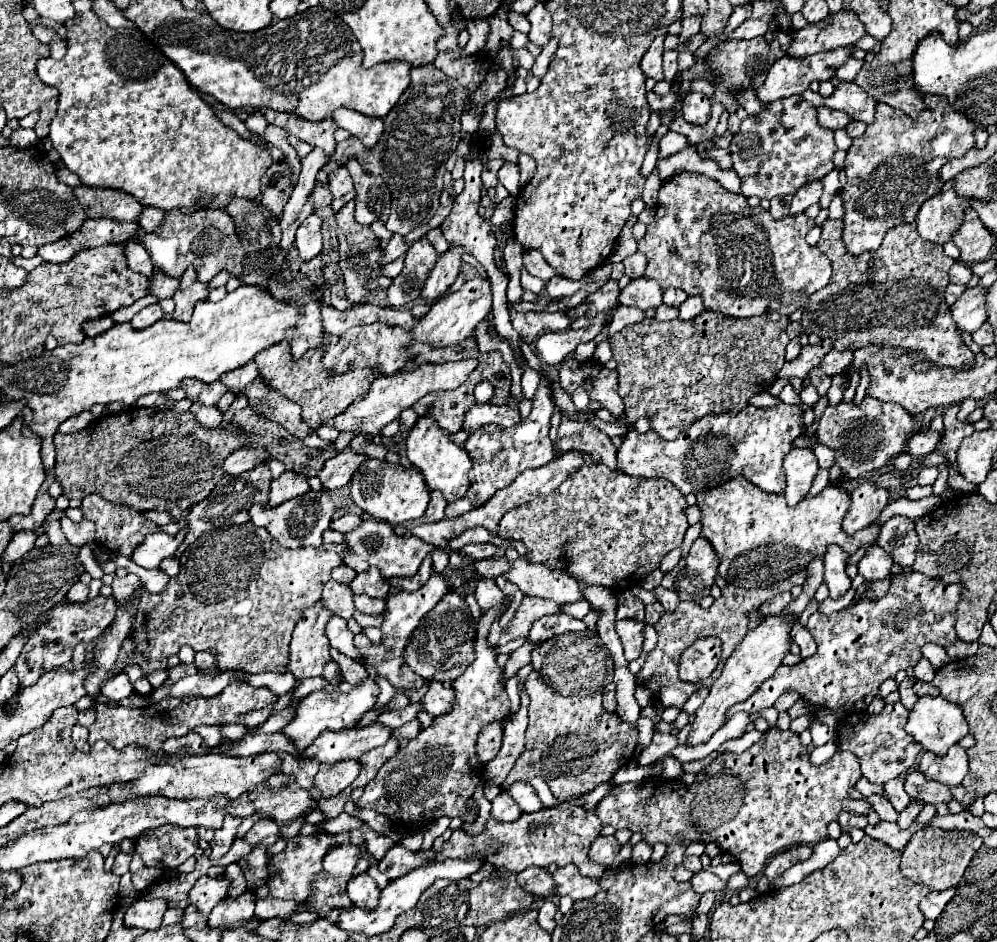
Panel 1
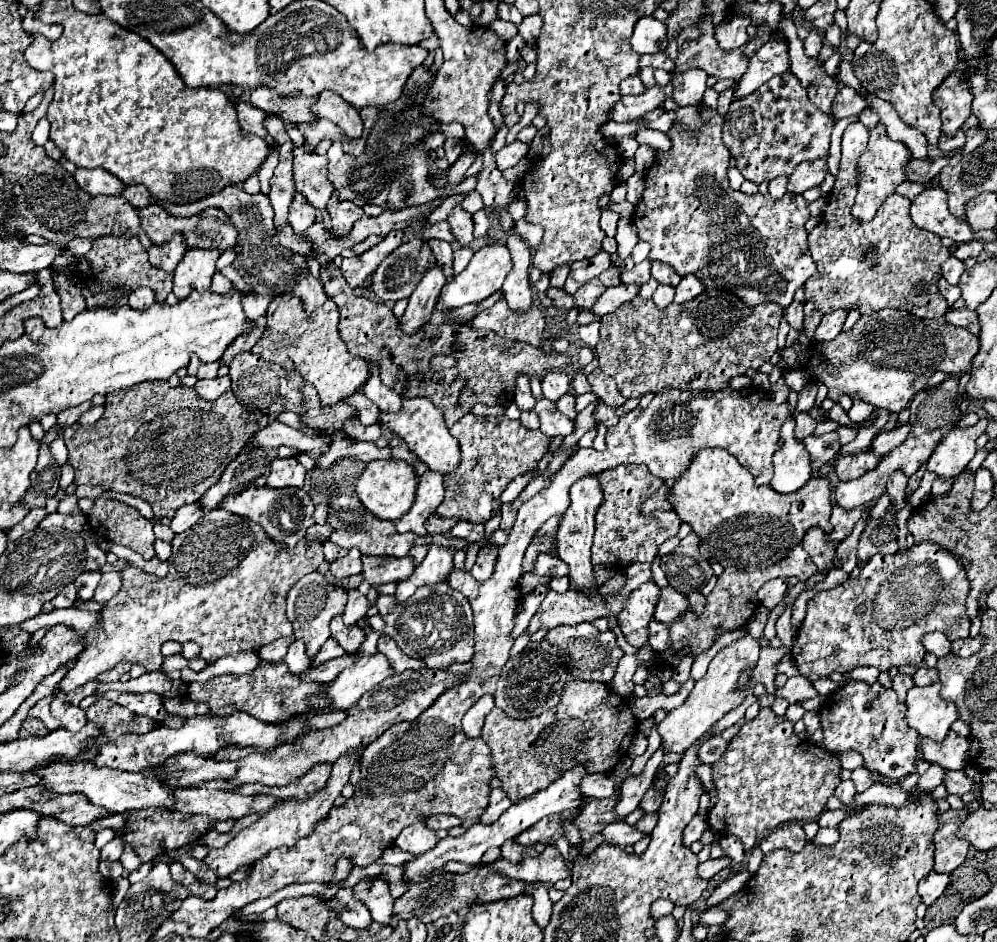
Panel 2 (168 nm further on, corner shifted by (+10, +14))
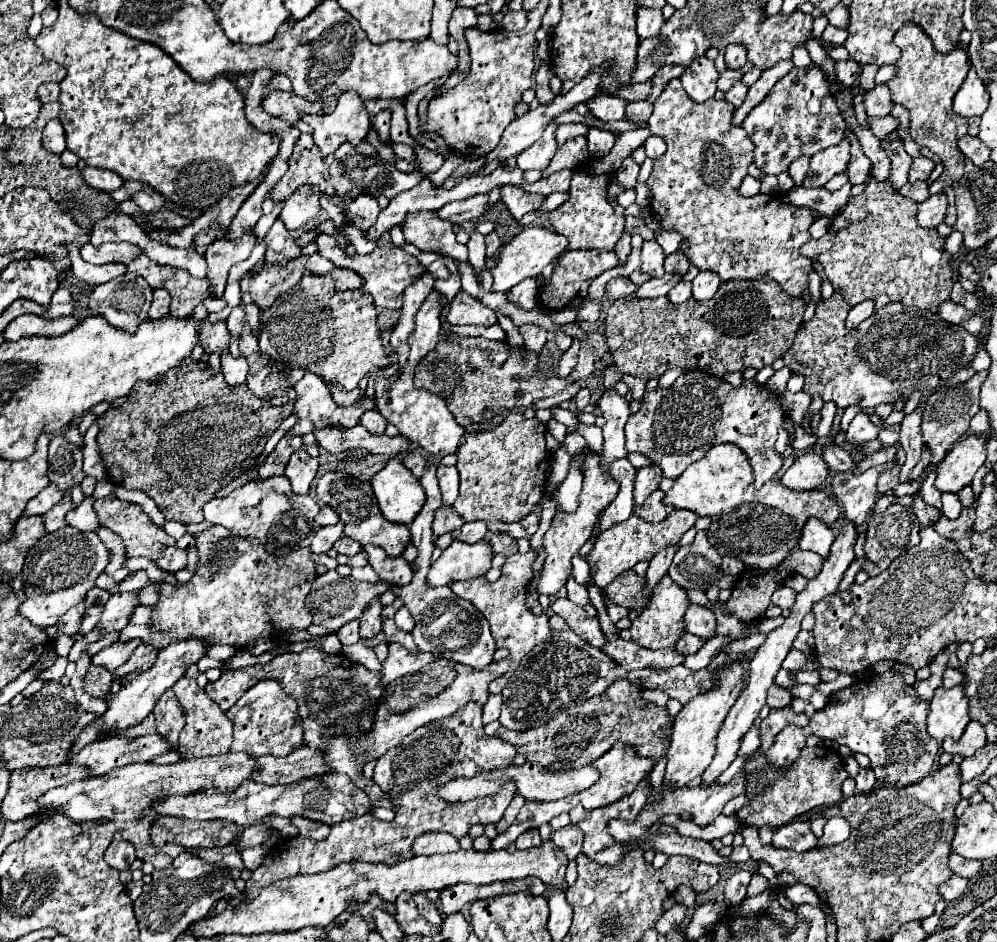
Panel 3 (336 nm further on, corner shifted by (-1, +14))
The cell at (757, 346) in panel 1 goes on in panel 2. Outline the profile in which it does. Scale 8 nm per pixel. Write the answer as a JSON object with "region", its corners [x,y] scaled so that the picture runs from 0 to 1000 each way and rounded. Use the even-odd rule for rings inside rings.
{"region":[[[712,306],[702,314],[692,318],[690,323],[672,323],[668,327],[660,327],[654,318],[636,316],[614,333],[604,335],[602,346],[602,363],[598,367],[598,378],[602,382],[602,391],[606,397],[614,399],[620,408],[620,416],[626,423],[642,423],[648,416],[662,418],[668,412],[680,414],[726,414],[732,410],[732,401],[748,397],[750,391],[760,393],[766,384],[774,380],[780,372],[778,355],[780,344],[784,340],[786,329],[776,323],[762,323],[758,327],[746,325],[736,312]]]}

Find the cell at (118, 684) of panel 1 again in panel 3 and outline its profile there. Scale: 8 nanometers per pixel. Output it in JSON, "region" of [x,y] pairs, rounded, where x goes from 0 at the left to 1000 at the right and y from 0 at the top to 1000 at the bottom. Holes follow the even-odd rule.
{"region":[[[139,686],[135,692],[133,692],[133,696],[123,705],[123,707],[119,707],[113,715],[115,718],[125,718],[125,715],[131,715],[131,713],[135,713],[139,707],[143,707],[145,703],[155,703],[155,699],[157,699],[157,694],[159,694],[159,690],[155,690],[155,686]]]}

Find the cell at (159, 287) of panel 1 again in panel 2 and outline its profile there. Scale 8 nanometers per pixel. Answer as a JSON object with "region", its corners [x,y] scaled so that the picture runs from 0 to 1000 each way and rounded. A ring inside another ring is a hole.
{"region":[[[181,248],[175,255],[166,257],[164,261],[154,261],[154,259],[150,261],[148,270],[150,270],[150,280],[154,285],[160,285],[164,289],[173,289],[179,282],[181,274],[187,268],[187,261],[185,259],[177,259],[177,255],[181,255]]]}

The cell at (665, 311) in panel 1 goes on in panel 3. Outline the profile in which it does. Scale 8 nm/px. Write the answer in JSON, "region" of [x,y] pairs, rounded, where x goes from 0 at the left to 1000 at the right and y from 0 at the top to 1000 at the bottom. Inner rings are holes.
{"region":[[[683,297],[677,306],[673,306],[673,310],[669,312],[669,316],[675,321],[675,323],[683,323],[683,321],[687,321],[689,316],[693,314],[693,299],[687,299],[687,297]]]}

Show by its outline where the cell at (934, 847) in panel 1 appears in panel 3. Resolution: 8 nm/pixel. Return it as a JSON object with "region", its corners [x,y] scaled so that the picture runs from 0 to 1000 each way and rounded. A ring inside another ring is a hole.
{"region":[[[954,907],[952,909],[952,921],[966,932],[976,932],[978,928],[984,926],[984,915],[982,913],[970,913],[970,911],[964,911],[960,907]]]}

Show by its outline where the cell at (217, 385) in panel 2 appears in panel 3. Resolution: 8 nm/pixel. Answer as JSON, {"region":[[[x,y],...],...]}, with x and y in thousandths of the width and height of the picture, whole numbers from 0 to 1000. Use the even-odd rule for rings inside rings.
{"region":[[[230,372],[224,374],[224,378],[222,378],[222,393],[226,397],[226,406],[228,408],[238,410],[238,408],[246,406],[248,391],[250,391],[250,386],[248,386],[246,378],[238,378],[236,380],[236,378],[232,378]]]}

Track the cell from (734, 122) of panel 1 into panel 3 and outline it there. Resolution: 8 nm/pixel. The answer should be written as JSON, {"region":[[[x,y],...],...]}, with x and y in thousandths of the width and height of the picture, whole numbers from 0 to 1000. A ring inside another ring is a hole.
{"region":[[[739,87],[731,98],[727,98],[727,106],[729,106],[729,108],[733,108],[733,110],[739,115],[739,113],[743,113],[743,110],[745,110],[749,96],[751,96],[751,91],[747,91],[745,87]]]}

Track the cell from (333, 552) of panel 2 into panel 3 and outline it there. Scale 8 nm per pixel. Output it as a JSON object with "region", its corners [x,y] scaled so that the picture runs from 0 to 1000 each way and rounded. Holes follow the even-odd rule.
{"region":[[[342,569],[342,571],[336,575],[334,582],[336,582],[340,588],[346,588],[346,590],[356,590],[358,586],[362,586],[362,577],[356,575],[356,573],[352,573],[352,571],[348,571],[348,569]]]}

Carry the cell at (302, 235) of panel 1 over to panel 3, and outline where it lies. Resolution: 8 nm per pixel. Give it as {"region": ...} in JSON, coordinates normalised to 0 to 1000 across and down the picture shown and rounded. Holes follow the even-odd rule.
{"region":[[[306,195],[300,197],[286,214],[280,227],[280,234],[288,244],[304,242],[310,234],[316,234],[320,227],[320,200]]]}

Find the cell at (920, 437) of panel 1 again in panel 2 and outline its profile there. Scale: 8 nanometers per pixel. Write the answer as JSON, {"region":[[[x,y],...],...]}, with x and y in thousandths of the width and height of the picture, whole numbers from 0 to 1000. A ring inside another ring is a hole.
{"region":[[[905,450],[905,452],[901,452],[901,454],[895,454],[895,456],[883,459],[883,461],[875,467],[873,478],[875,478],[877,482],[887,484],[887,482],[891,482],[893,478],[897,478],[899,473],[907,471],[907,467],[911,465],[913,456],[915,456],[915,452],[913,452],[913,450]]]}

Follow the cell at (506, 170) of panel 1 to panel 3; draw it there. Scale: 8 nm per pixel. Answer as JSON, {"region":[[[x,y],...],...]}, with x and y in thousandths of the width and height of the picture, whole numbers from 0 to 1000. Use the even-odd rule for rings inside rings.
{"region":[[[559,132],[549,134],[549,138],[545,140],[545,146],[541,146],[541,151],[537,151],[537,155],[531,155],[529,159],[525,159],[525,163],[519,166],[519,176],[523,180],[541,180],[541,183],[545,183],[551,176],[553,168],[559,161],[557,138],[559,138]]]}

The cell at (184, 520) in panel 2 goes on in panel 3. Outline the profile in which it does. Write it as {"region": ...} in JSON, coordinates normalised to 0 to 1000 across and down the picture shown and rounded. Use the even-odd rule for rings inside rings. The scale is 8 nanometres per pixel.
{"region":[[[272,505],[268,510],[252,510],[246,516],[234,520],[226,529],[214,529],[204,537],[206,552],[212,556],[226,558],[232,567],[242,571],[258,571],[266,584],[284,590],[288,584],[312,577],[318,563],[316,548],[320,544],[318,533],[308,533],[310,527],[298,527],[292,520],[292,512],[286,505]]]}

